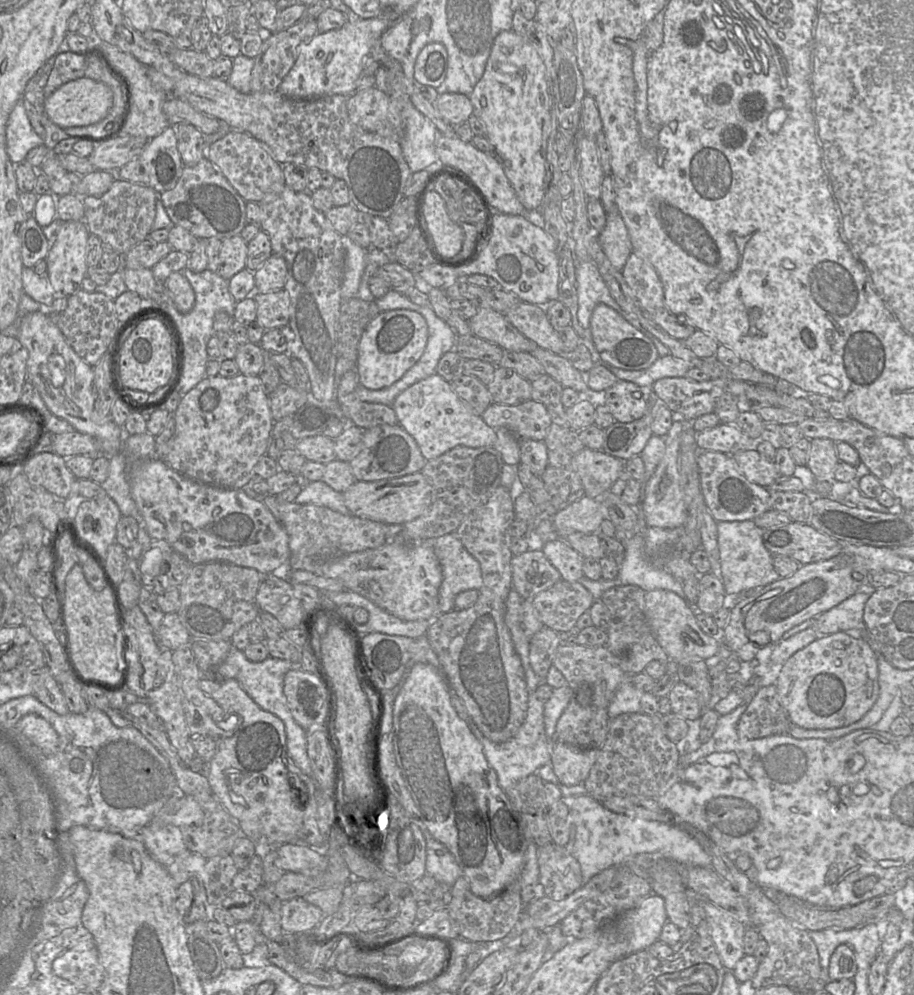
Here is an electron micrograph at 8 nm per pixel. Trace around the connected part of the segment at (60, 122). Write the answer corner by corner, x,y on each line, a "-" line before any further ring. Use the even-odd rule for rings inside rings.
82,77
63,84
45,98
44,112
50,121
62,129
88,126
104,119
112,103
112,91
107,85

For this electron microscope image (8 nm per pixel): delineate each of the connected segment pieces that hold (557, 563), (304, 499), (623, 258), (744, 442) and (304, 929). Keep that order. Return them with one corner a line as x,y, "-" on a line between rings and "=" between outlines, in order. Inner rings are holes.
563,539
547,541
541,550
550,563
559,571
563,580
577,582
583,573
584,558
=
322,480
313,481
305,485
294,502
296,504
325,506
342,514
349,513
344,502
343,494
333,490
=
618,211
607,213
598,241
612,266
621,271
633,249
627,227
=
720,423
711,429
695,432
698,449
732,455
737,451
755,449
755,441
740,431
734,424
=
296,897
283,902
281,910
281,926
284,933
293,933
296,935
310,933
325,916
319,907
307,902
304,897

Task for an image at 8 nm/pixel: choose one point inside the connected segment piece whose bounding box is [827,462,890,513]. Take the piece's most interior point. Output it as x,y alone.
848,493

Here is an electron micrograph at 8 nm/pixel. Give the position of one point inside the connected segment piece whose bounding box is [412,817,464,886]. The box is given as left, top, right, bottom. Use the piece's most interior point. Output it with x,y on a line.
440,863

